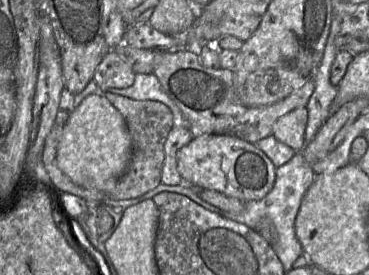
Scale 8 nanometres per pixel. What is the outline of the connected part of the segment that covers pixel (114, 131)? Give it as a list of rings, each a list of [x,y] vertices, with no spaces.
[[[90,94],[70,113],[58,143],[56,162],[76,185],[109,193],[128,167],[131,148],[131,136],[121,113],[103,95]]]

